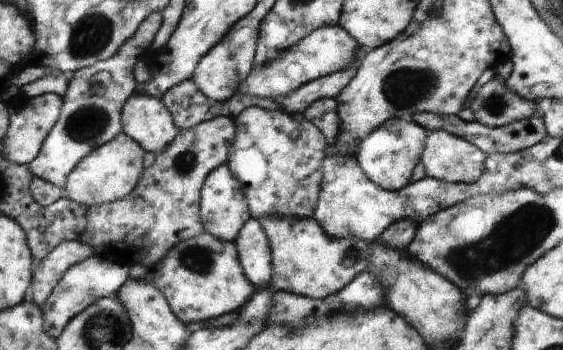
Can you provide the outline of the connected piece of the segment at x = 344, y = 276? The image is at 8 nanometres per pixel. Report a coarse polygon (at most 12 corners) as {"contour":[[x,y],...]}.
{"contour":[[313,217],[255,219],[275,291],[325,299],[369,266],[371,248]]}

